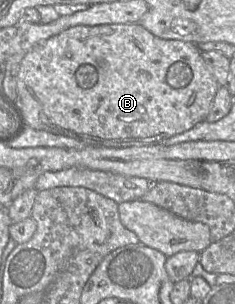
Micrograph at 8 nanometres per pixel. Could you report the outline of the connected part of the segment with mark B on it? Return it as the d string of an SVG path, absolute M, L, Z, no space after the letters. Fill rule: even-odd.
M139 23L74 26L33 46L23 57L17 76L16 102L22 110L28 127L76 139L86 146L123 148L160 144L164 139L181 134L205 120L219 89L215 77L208 70L201 51L195 44L180 40L164 40L151 34Z

